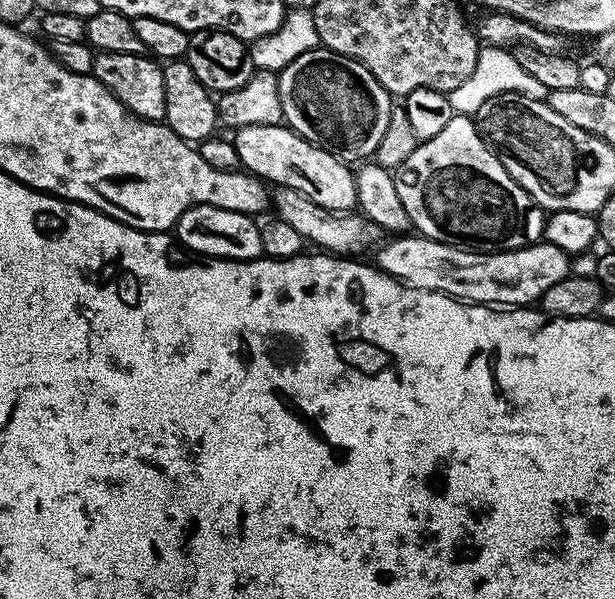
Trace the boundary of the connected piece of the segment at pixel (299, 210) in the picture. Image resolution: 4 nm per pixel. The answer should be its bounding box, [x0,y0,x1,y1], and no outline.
[270,186,383,257]

